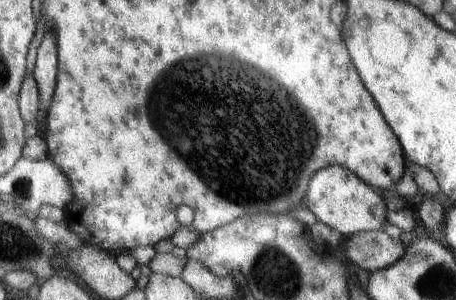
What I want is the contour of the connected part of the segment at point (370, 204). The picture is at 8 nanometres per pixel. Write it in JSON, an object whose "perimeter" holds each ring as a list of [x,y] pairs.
{"perimeter":[[[334,165],[318,171],[312,178],[306,206],[318,217],[319,221],[340,232],[345,239],[374,229],[385,229],[389,220],[386,219],[386,207],[374,188],[366,183],[357,172],[349,167]]]}

